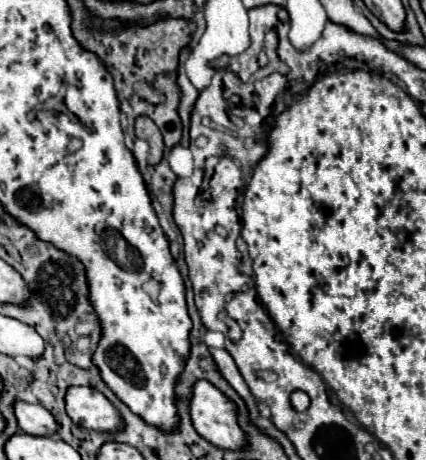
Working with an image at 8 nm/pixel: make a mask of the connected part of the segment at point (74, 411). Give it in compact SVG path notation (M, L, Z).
M70 386L64 394L66 414L72 422L100 432L112 432L122 426L120 414L110 404L110 400L94 388L88 386Z

